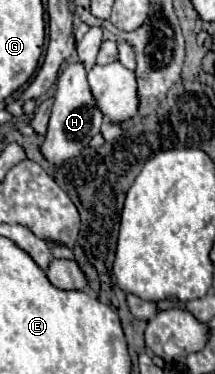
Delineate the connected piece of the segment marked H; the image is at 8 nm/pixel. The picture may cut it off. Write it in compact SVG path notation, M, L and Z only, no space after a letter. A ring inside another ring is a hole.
M80 61L78 63L70 63L62 71L54 97L56 99L54 99L54 105L52 105L50 123L48 123L44 141L40 145L40 153L54 167L62 167L66 161L78 157L88 147L88 141L94 135L100 133L100 125L102 125L104 117L100 115L100 109L96 107L96 103L92 99L92 93L88 91L86 71L84 71L84 65Z

